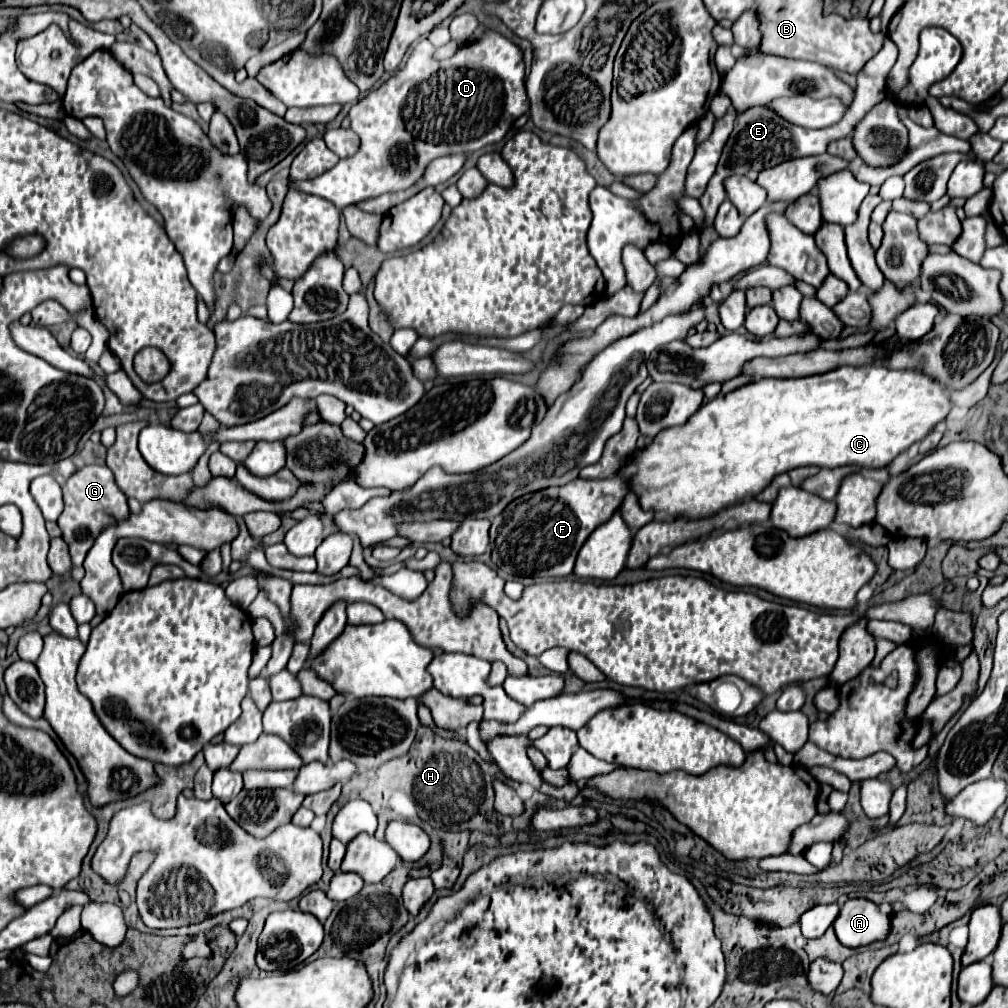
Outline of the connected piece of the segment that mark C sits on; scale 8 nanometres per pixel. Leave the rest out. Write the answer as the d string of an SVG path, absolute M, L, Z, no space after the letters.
M865 364L865 366L839 366L831 372L825 374L815 374L815 376L805 376L805 378L761 378L759 382L749 382L729 394L725 394L723 398L717 396L713 400L709 400L707 404L703 404L699 408L699 412L695 412L695 416L691 416L691 420L687 420L687 424L683 426L675 426L675 428L667 428L663 430L643 452L639 452L631 464L633 466L633 476L631 476L631 490L635 494L639 494L639 502L641 508L645 510L655 510L655 512L665 512L669 518L677 518L677 516L691 516L691 518L703 518L709 514L719 512L721 508L727 508L739 500L745 498L753 498L755 494L759 494L777 474L789 472L793 468L799 466L819 466L819 468L841 468L841 466L861 466L861 468L885 468L889 466L899 454L903 454L905 450L909 450L911 444L921 442L933 428L935 424L939 424L941 420L945 420L949 416L953 408L951 402L951 390L947 390L945 384L939 384L937 380L933 380L931 376L927 376L921 370L891 370L885 366L877 366L877 364Z

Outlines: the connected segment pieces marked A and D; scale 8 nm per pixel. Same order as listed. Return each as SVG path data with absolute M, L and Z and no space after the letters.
M865 898L847 900L833 922L839 942L849 948L883 940L889 934L889 926L889 916L881 914L877 904Z
M487 30L479 42L463 46L449 60L435 60L434 52L435 47L427 39L418 43L403 70L393 74L381 88L371 90L369 96L359 100L349 110L351 130L361 138L359 152L347 160L339 160L339 164L325 174L313 180L303 180L299 184L301 192L321 196L335 206L345 208L361 200L381 196L385 192L407 190L425 174L431 160L447 154L475 152L487 144L495 144L505 138L511 124L519 116L529 112L523 54L519 46L503 34Z

